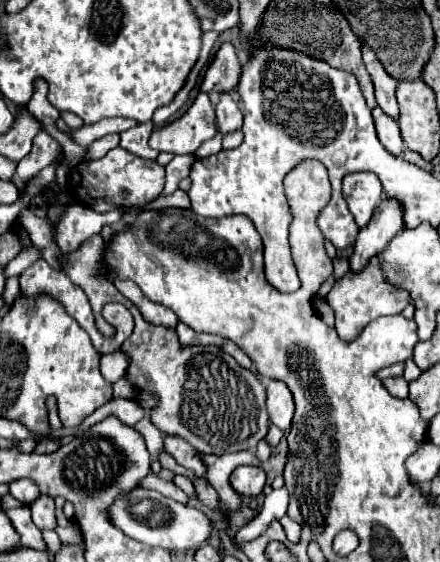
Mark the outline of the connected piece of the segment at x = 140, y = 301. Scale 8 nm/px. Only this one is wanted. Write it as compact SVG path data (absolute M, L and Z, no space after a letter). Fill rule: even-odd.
M114 281L116 289L120 293L124 293L136 307L138 311L142 313L144 319L148 319L152 325L164 325L164 327L176 327L178 323L178 317L174 315L174 311L170 311L168 307L160 305L160 303L154 303L150 301L136 283L132 281Z

